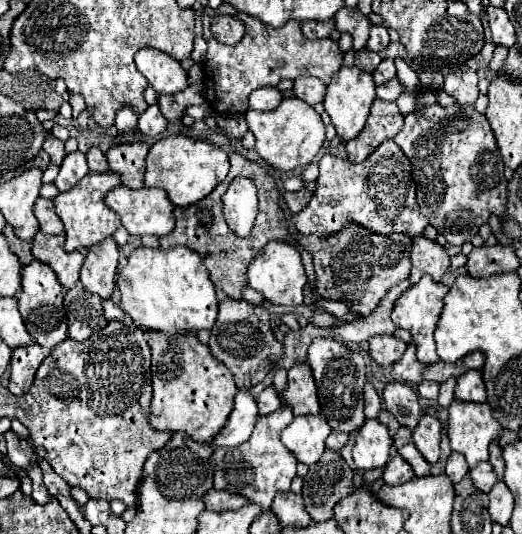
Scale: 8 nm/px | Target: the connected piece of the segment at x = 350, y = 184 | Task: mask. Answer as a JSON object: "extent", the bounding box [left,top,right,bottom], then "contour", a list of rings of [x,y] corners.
{"extent":[292,140,428,238],"contour":[[[384,140],[364,162],[352,164],[338,156],[322,156],[318,188],[312,194],[310,204],[292,216],[292,222],[300,234],[330,236],[338,232],[346,220],[354,220],[374,232],[392,234],[404,232],[412,238],[422,234],[428,226],[428,218],[418,210],[416,184],[410,174],[410,160],[392,140]]]}

